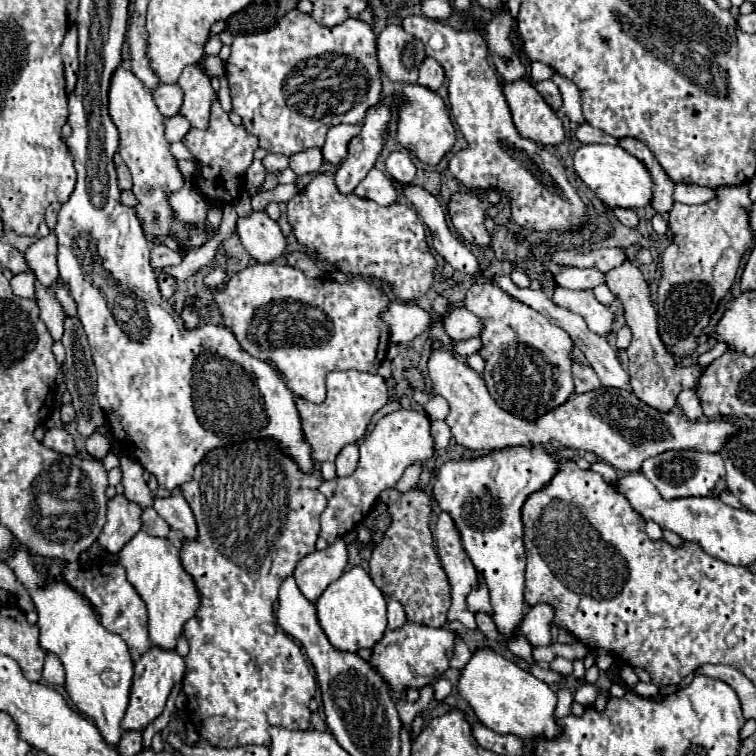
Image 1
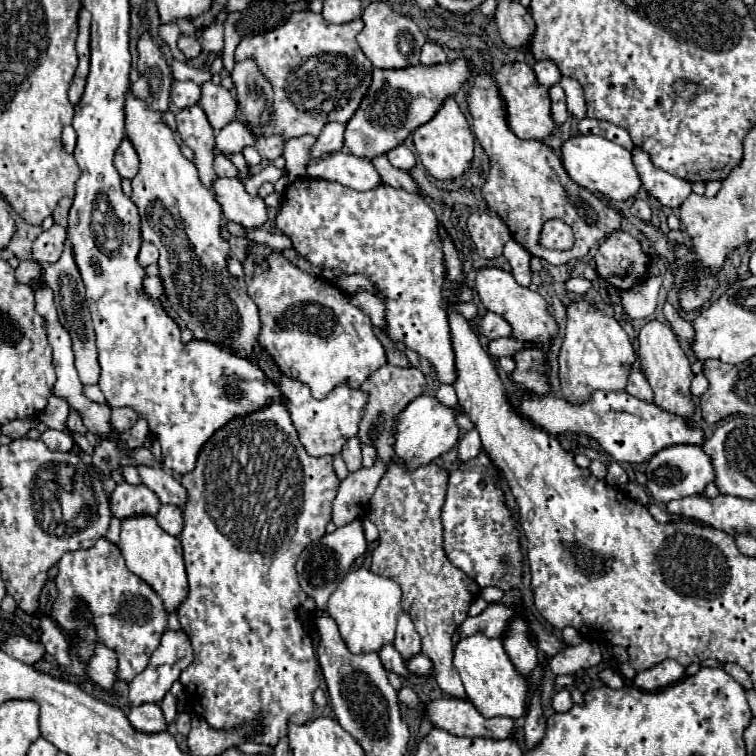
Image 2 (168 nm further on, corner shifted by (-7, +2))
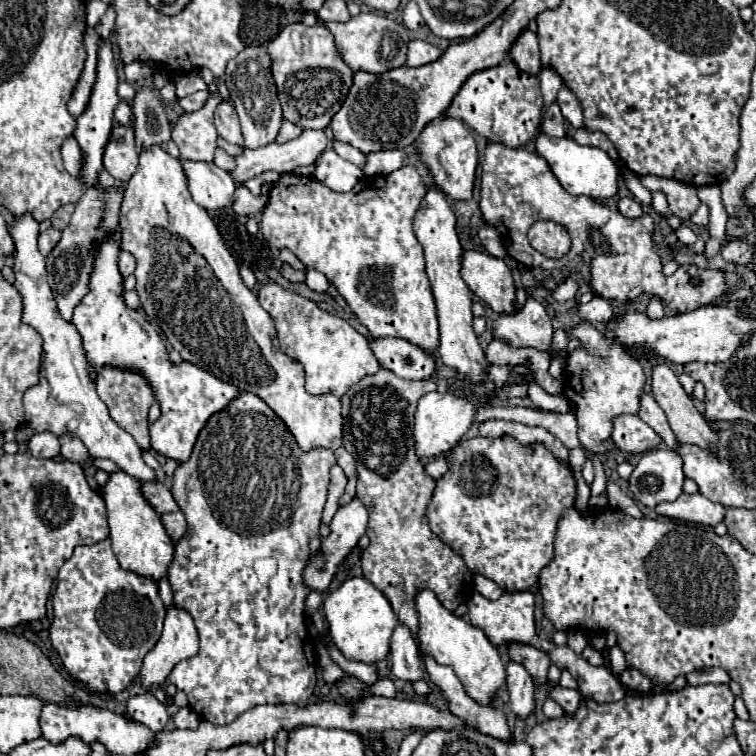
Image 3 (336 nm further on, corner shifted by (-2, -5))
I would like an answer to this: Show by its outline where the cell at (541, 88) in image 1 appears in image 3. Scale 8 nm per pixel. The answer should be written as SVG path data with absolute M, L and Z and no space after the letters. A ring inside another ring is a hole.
M554 102L544 110L542 116L542 132L546 132L548 136L554 138L562 138L564 136L564 118L560 112L560 106Z

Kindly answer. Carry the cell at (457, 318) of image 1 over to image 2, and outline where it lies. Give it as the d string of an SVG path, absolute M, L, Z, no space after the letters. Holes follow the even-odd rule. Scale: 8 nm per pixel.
M487 311L487 313L481 317L479 331L481 331L487 339L511 337L511 325L509 325L503 317L499 317L497 313L491 313L491 311Z

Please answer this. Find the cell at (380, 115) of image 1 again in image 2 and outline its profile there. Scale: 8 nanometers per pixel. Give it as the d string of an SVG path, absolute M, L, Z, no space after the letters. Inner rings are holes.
M455 59L447 63L437 63L437 65L415 65L415 67L405 67L405 69L373 69L373 79L367 89L367 95L363 97L359 109L353 113L353 117L345 125L345 145L349 151L361 159L371 159L377 155L383 155L391 151L393 147L401 145L409 133L413 133L417 127L425 125L429 119L435 117L435 113L441 109L447 97L455 95L463 83L471 75L471 61L467 59Z

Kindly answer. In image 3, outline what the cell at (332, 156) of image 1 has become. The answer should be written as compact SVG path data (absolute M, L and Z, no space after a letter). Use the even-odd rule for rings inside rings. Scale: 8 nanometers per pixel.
M304 130L300 138L296 140L290 140L286 144L268 144L264 148L256 148L256 150L248 150L244 148L244 154L242 156L236 156L236 170L230 174L234 178L236 184L256 176L256 174L262 174L266 170L276 170L276 172L292 172L296 166L310 166L314 164L322 152L328 148L328 138L324 134L324 130Z

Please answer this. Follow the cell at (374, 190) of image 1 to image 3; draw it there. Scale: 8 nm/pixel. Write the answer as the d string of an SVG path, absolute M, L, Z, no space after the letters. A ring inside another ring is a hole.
M326 150L316 160L314 178L334 192L350 192L356 182L364 178L364 172L358 166L342 160L334 150Z

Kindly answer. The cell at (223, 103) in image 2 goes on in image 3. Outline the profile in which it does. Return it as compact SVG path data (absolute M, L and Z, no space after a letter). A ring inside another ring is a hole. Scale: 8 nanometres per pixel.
M222 100L218 104L218 112L214 112L214 124L218 130L218 136L224 138L230 144L242 144L242 132L240 132L240 122L236 116L236 110Z

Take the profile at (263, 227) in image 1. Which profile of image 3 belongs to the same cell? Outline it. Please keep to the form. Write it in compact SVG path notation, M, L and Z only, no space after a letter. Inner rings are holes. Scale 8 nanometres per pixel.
M182 160L188 188L196 204L208 212L230 208L236 202L236 184L226 170L220 170L214 162L188 162Z

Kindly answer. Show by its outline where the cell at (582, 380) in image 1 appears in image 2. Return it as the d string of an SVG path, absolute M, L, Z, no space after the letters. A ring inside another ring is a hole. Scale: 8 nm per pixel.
M575 301L567 307L567 329L559 353L559 381L563 397L569 403L575 405L585 403L597 389L615 393L625 391L633 363L635 363L633 345L617 319L601 313L587 301Z

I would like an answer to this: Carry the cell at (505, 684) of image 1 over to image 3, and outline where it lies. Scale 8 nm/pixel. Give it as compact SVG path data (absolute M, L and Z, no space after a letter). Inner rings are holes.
M422 590L416 596L416 610L420 616L420 630L418 630L420 650L432 654L440 664L450 666L472 700L476 700L482 706L494 704L496 694L506 682L504 662L496 646L484 636L482 630L474 628L464 618L458 618L452 612L448 612L444 606L440 606L440 602L430 590Z

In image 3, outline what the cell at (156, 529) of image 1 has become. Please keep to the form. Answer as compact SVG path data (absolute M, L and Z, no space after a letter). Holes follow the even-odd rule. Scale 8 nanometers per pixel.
M180 510L162 514L162 524L166 528L166 534L172 538L172 542L178 542L186 532L186 518Z

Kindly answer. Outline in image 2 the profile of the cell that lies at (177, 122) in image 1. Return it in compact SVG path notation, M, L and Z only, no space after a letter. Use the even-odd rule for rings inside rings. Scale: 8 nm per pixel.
M201 105L185 107L177 115L177 129L187 147L193 149L195 157L193 163L199 171L199 177L205 187L211 187L211 181L215 181L215 133L213 127L207 121L205 111Z

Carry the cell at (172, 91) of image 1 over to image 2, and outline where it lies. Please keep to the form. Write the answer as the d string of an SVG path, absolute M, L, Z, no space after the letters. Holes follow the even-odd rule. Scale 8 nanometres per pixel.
M177 81L171 89L171 101L179 109L185 109L185 107L199 103L199 99L201 99L201 87L193 81L183 81L183 83Z

